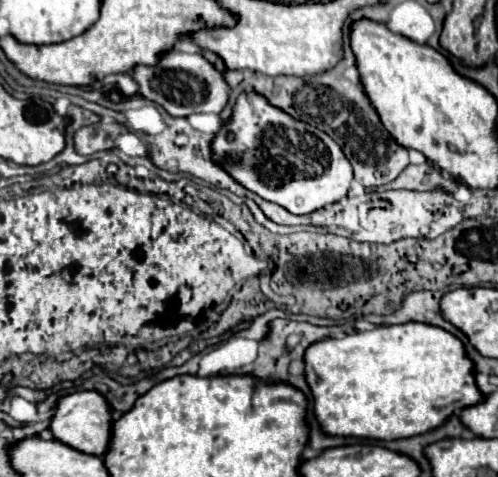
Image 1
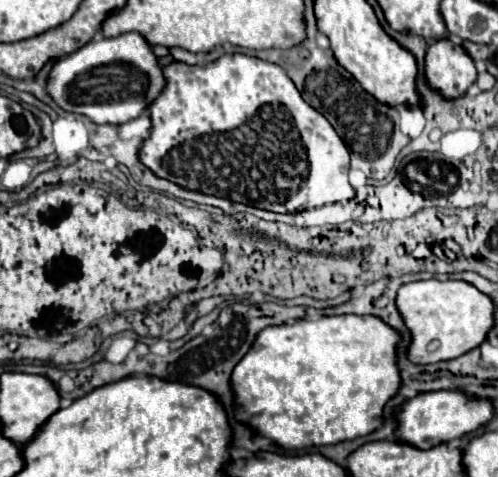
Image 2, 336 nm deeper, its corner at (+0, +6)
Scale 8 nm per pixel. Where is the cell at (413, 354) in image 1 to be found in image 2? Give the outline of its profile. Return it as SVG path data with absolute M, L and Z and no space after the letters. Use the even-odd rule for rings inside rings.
M346 314L346 316L324 316L320 320L298 320L294 324L282 324L282 326L272 326L264 328L258 336L254 346L250 348L248 356L240 360L236 366L236 372L232 372L232 386L236 392L236 418L250 424L260 436L268 436L276 440L282 448L310 448L310 446L324 446L324 444L338 444L344 440L354 440L358 436L366 436L384 424L384 406L390 398L394 398L402 386L402 376L398 368L398 344L402 336L396 332L392 326L384 324L378 316L356 316L356 314Z

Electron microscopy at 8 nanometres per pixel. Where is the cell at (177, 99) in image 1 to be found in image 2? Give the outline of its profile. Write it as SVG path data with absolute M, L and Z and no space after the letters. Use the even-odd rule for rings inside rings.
M128 32L116 38L92 40L84 48L72 52L72 56L60 58L48 76L48 92L56 100L56 104L66 112L88 116L96 124L124 124L140 118L144 112L148 112L148 106L164 92L164 88L166 78L152 50L152 44L148 44L148 40L138 32Z

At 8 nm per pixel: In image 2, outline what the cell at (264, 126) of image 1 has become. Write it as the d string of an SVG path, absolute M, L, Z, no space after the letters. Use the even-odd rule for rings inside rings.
M224 54L208 66L174 62L164 68L164 76L168 76L168 88L150 108L152 130L140 152L142 164L156 176L190 190L284 214L354 196L354 188L348 182L348 148L330 122L302 100L294 82L278 64L246 54Z

